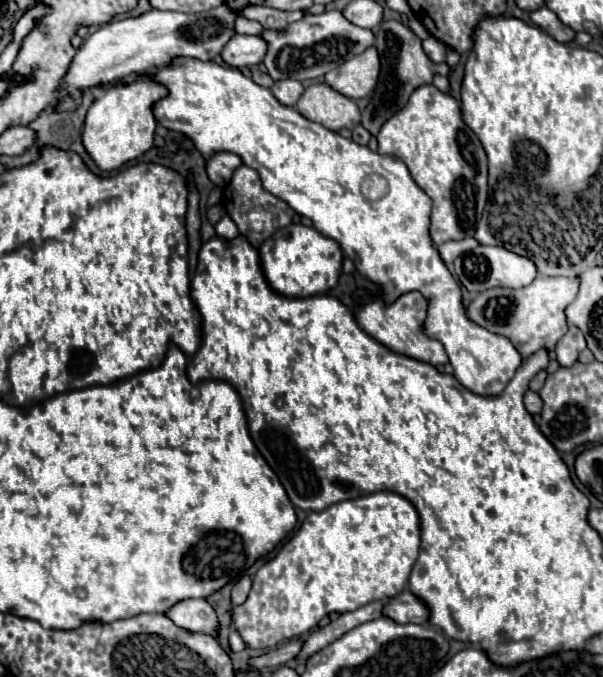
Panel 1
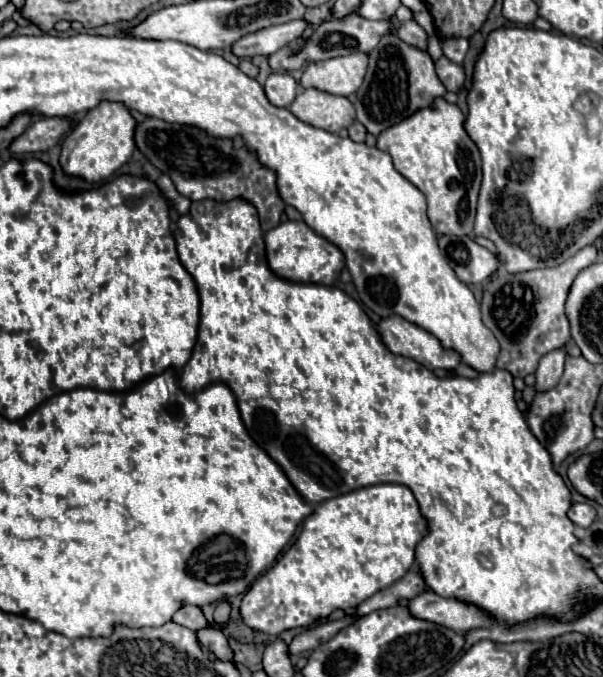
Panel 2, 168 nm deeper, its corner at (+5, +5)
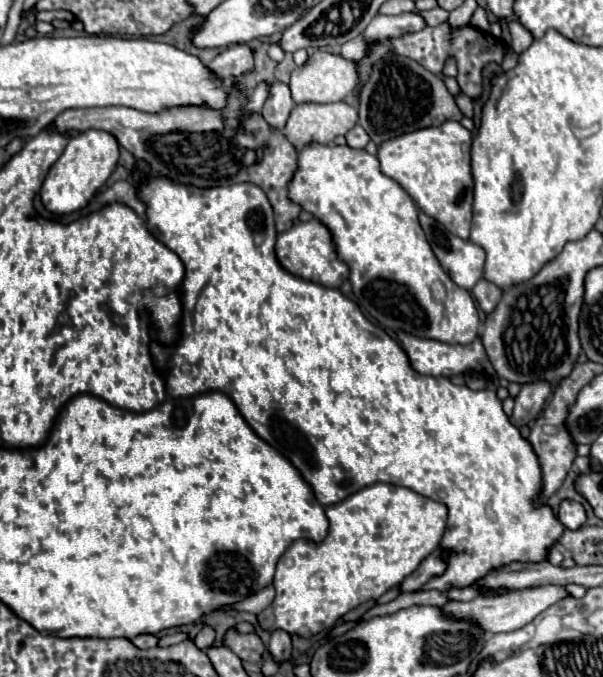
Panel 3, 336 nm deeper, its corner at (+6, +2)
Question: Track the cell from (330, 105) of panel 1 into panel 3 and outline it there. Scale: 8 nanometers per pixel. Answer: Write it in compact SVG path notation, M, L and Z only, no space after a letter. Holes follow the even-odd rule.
M304 102L296 104L290 112L290 118L284 128L284 136L296 146L302 148L308 142L330 144L336 136L346 134L358 122L356 108L346 102L334 104L314 104Z

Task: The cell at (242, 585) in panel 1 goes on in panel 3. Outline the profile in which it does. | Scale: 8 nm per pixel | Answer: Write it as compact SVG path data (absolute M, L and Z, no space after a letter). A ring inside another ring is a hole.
M204 626L198 634L196 634L196 638L194 638L194 644L200 648L200 650L206 650L208 646L212 646L214 644L214 638L216 638L216 632L214 632L214 628L210 628L210 626Z

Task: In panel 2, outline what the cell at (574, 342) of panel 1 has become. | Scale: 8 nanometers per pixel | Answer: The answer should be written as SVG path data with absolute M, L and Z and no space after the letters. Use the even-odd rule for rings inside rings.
M555 349L551 353L547 353L541 361L539 361L539 367L535 371L535 391L537 393L543 393L543 391L549 391L557 385L557 381L561 379L563 375L563 363L565 363L565 355L567 351L565 349Z

